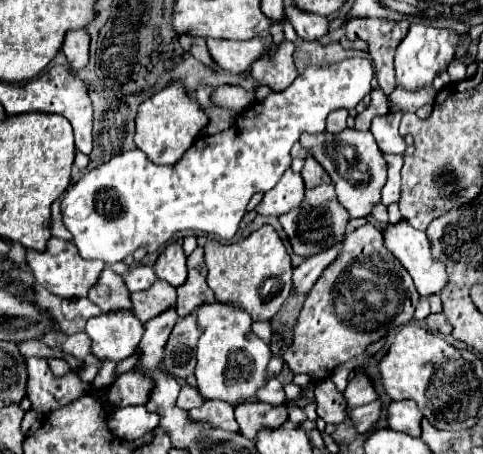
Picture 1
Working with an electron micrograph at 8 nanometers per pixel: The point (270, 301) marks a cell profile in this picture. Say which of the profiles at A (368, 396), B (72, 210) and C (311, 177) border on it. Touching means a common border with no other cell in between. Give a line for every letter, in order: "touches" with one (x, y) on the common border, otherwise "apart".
A: apart
B: touches (222, 240)
C: apart

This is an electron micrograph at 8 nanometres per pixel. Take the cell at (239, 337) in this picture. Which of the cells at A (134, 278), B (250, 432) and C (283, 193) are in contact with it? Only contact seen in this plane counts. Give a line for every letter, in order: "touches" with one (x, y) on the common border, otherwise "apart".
A: apart
B: touches (244, 402)
C: apart

